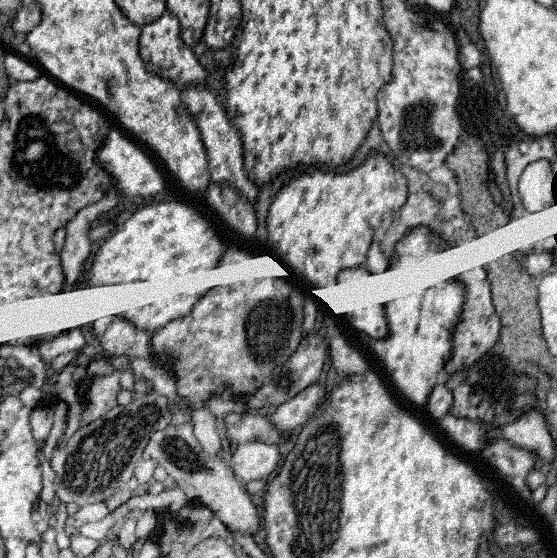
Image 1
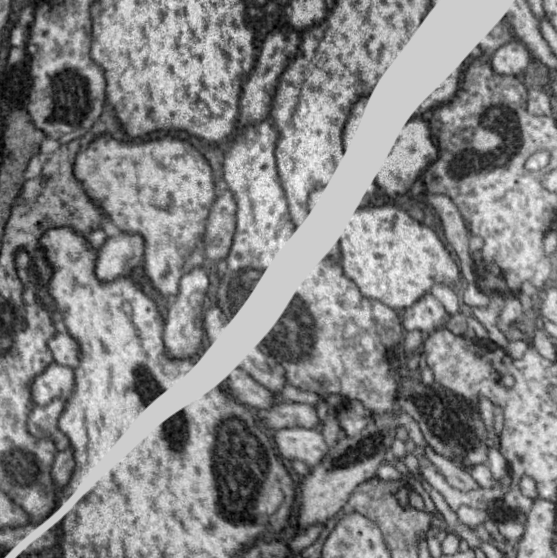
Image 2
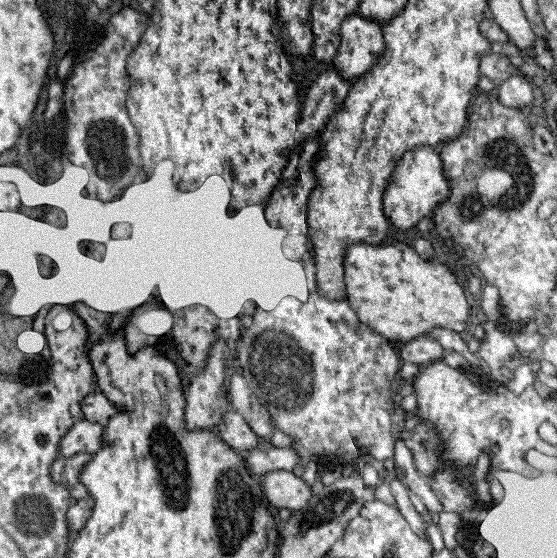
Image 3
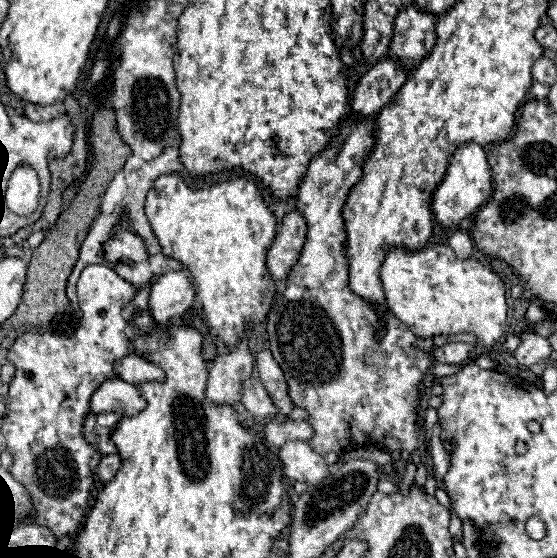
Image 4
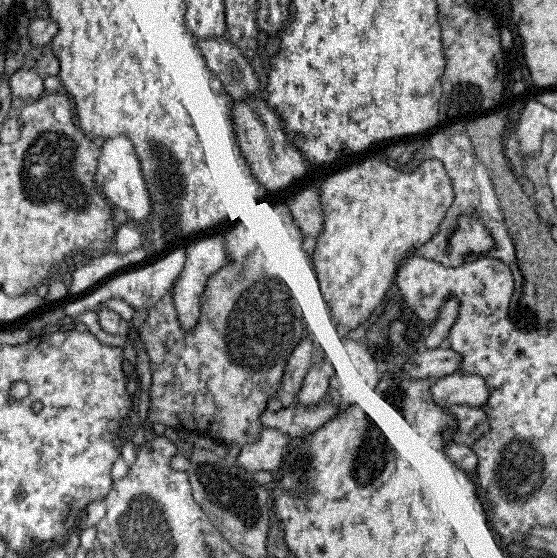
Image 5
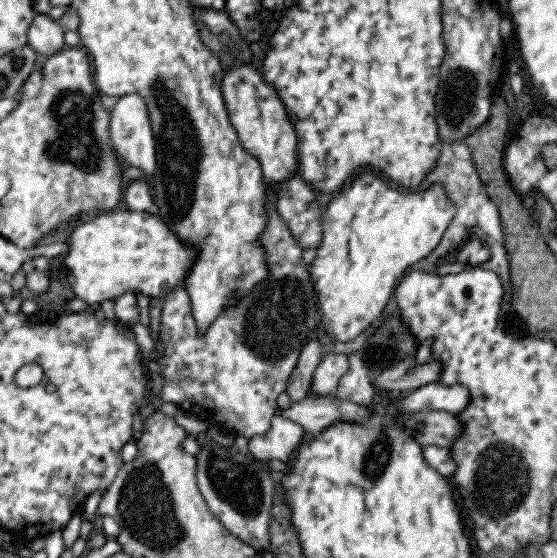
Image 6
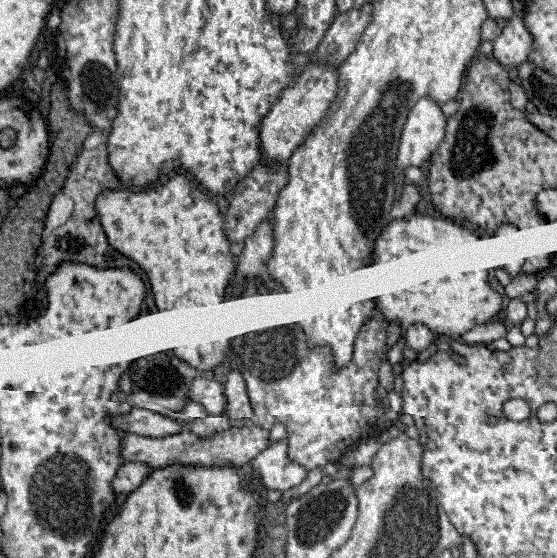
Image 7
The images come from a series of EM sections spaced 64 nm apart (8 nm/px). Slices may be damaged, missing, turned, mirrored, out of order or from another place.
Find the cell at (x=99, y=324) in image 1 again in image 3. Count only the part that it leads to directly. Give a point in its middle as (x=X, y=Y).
(x=449, y=341)

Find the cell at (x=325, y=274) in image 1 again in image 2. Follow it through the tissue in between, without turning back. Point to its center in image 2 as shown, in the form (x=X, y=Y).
(x=160, y=189)

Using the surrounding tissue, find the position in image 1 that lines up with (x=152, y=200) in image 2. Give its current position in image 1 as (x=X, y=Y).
(x=330, y=240)

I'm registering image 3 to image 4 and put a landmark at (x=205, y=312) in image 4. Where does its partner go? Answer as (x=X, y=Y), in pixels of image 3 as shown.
(x=174, y=346)

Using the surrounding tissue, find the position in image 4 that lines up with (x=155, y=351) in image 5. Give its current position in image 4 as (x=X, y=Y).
(x=407, y=375)

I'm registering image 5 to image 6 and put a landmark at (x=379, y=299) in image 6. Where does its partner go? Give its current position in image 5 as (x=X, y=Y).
(x=382, y=290)

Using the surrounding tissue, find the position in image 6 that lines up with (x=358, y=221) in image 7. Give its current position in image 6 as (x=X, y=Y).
(x=187, y=223)

